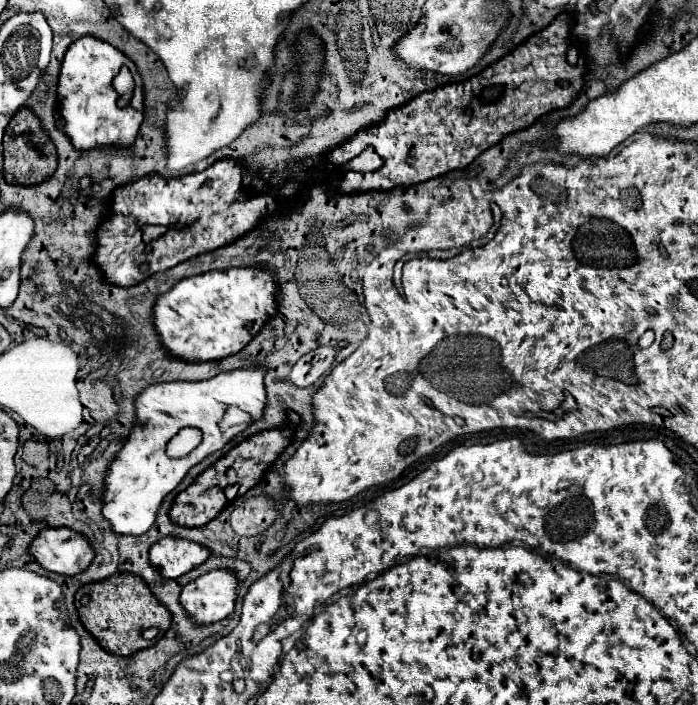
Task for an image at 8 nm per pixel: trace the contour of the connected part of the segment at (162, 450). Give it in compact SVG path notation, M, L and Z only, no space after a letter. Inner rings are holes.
M236 369L230 373L220 373L208 381L174 381L158 383L146 387L136 397L136 417L138 425L128 435L122 449L116 453L114 461L108 467L104 477L104 499L102 499L102 517L110 523L112 531L120 535L144 535L156 519L156 513L162 505L162 499L184 479L184 475L200 463L210 453L222 449L236 433L244 431L248 425L232 425L222 429L220 423L228 407L238 407L246 411L252 421L262 417L266 407L266 389L264 389L264 369ZM184 427L196 427L202 431L202 441L184 457L170 457L166 453L168 441Z

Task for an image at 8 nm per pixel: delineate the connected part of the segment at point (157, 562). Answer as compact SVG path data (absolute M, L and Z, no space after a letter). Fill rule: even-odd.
M164 537L150 547L150 563L164 579L178 579L186 575L194 567L202 565L208 555L206 547L174 537Z

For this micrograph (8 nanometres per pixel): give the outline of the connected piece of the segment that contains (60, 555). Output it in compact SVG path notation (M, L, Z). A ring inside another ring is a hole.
M66 527L42 529L28 551L40 567L60 575L78 575L94 559L94 549L86 537Z

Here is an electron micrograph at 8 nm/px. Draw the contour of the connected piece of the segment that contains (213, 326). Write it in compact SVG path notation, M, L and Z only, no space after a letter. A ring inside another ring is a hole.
M246 267L246 269L228 269L228 271L208 271L208 273L204 273L204 275L194 275L194 277L188 277L188 279L182 279L182 281L178 281L170 291L166 291L166 293L162 293L162 295L158 295L158 299L156 299L156 303L154 303L154 313L152 313L152 321L154 321L154 327L156 327L156 333L158 333L158 337L160 337L160 343L162 343L162 347L172 355L172 357L176 357L176 359L184 359L184 361L190 361L190 363L204 363L204 361L218 361L218 359L224 359L224 357L228 357L228 355L234 355L234 353L238 353L258 331L260 331L260 327L264 325L264 321L270 317L270 315L274 315L276 313L276 303L272 301L272 293L278 289L278 285L276 285L276 281L266 273L266 271L262 271L262 269L252 269L252 267ZM246 325L252 325L252 329L250 331L246 331Z

